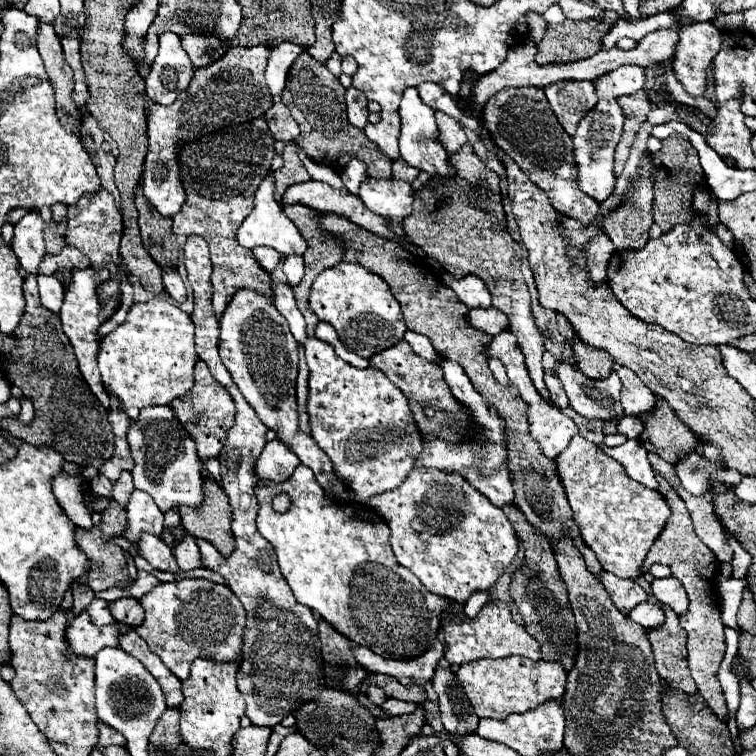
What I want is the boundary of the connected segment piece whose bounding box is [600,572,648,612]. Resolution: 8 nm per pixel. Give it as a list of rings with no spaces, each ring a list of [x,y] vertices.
[[[604,572],[600,582],[606,588],[606,592],[610,594],[610,598],[618,610],[630,612],[636,604],[648,600],[648,594],[634,580],[624,580],[624,578],[618,578],[614,574]]]

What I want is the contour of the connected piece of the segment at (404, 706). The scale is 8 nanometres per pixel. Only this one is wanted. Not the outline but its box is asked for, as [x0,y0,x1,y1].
[384,698,420,716]

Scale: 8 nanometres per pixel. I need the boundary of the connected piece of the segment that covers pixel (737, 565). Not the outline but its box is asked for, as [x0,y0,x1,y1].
[726,532,750,578]

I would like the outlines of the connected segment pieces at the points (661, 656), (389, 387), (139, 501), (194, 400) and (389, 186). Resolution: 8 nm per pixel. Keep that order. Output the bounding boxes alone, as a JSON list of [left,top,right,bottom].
[[648,608,696,694],[304,338,422,504],[124,490,164,544],[172,360,234,460],[360,178,414,222]]

